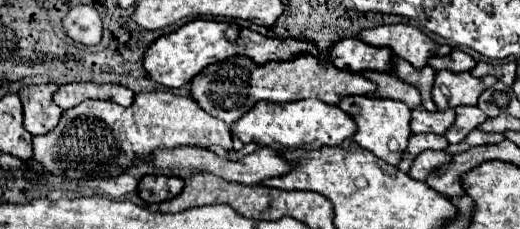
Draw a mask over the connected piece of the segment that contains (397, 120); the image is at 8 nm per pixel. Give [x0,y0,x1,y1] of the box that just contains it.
[339,96,411,166]

